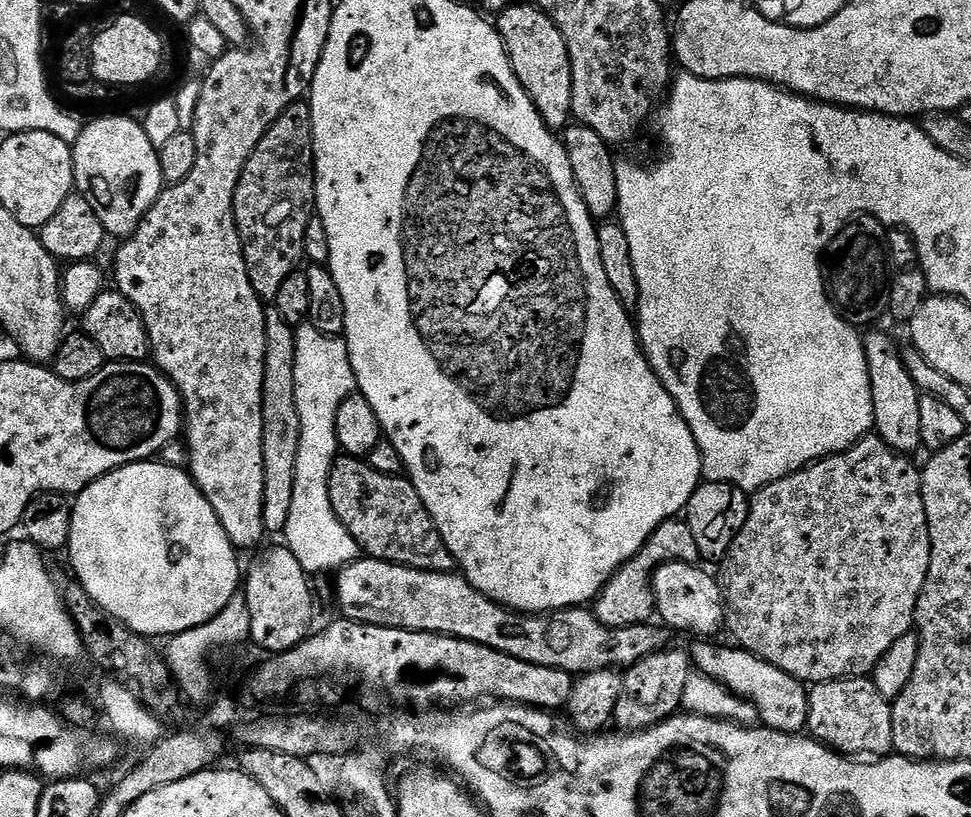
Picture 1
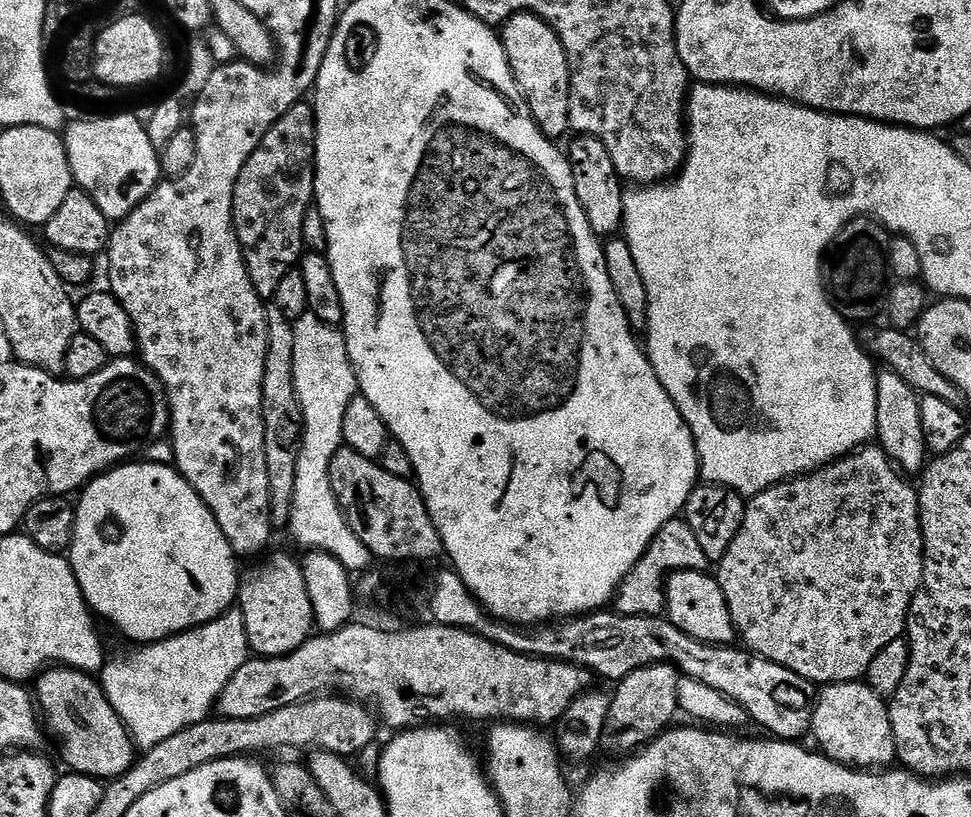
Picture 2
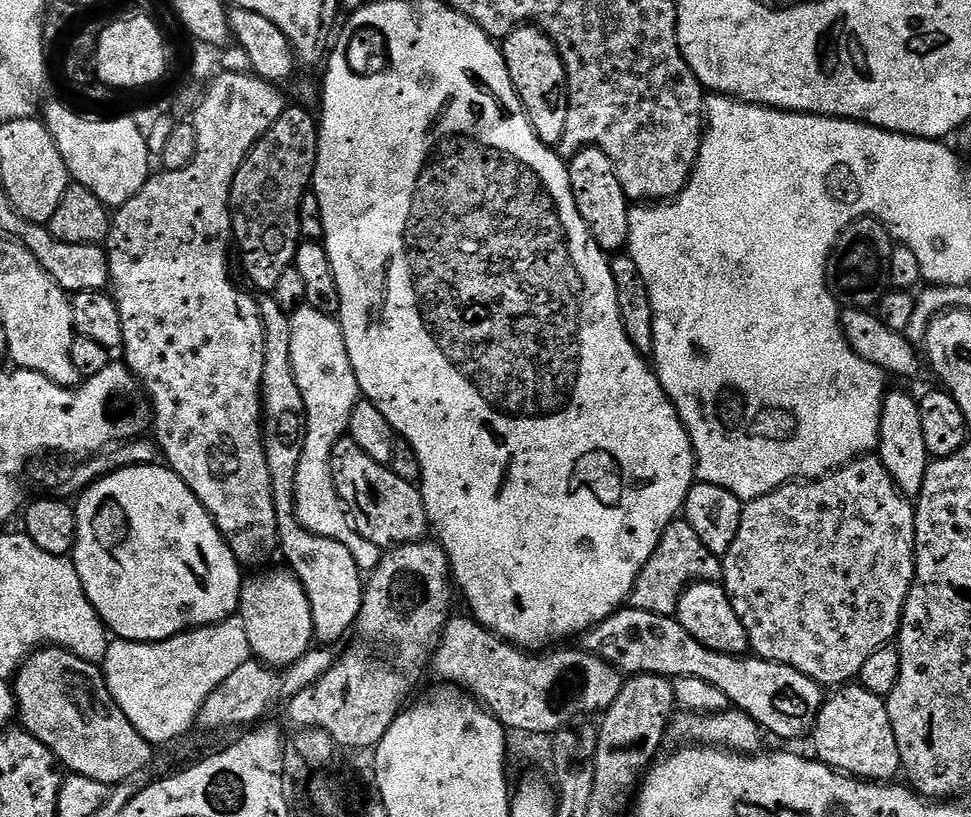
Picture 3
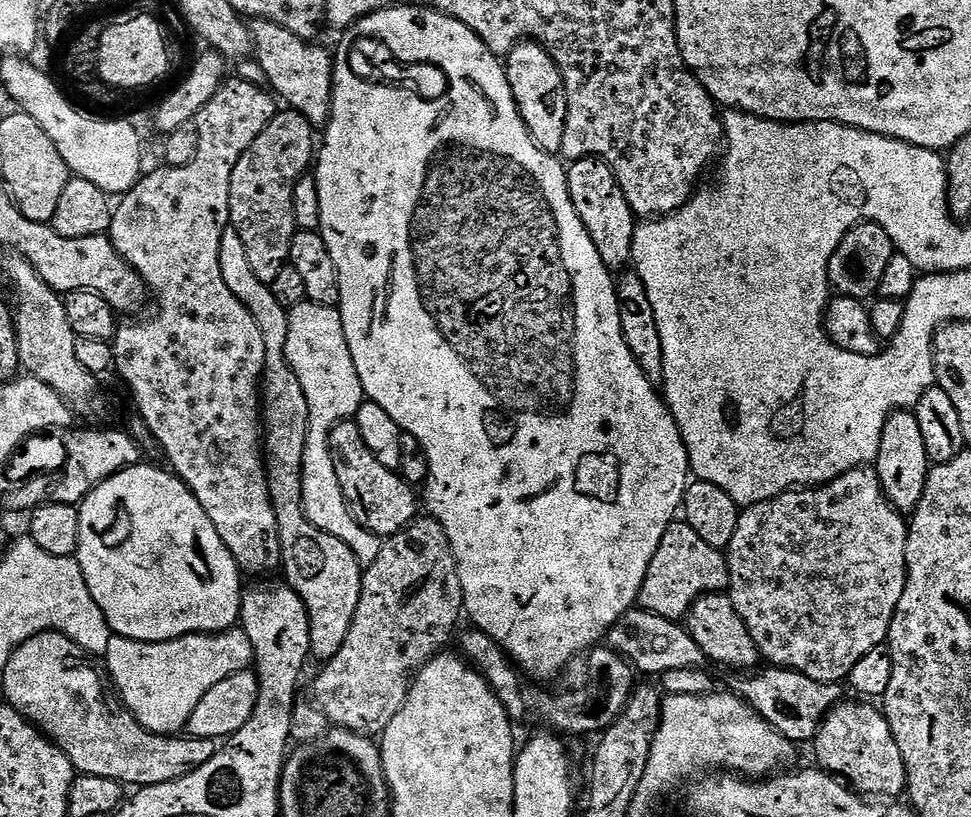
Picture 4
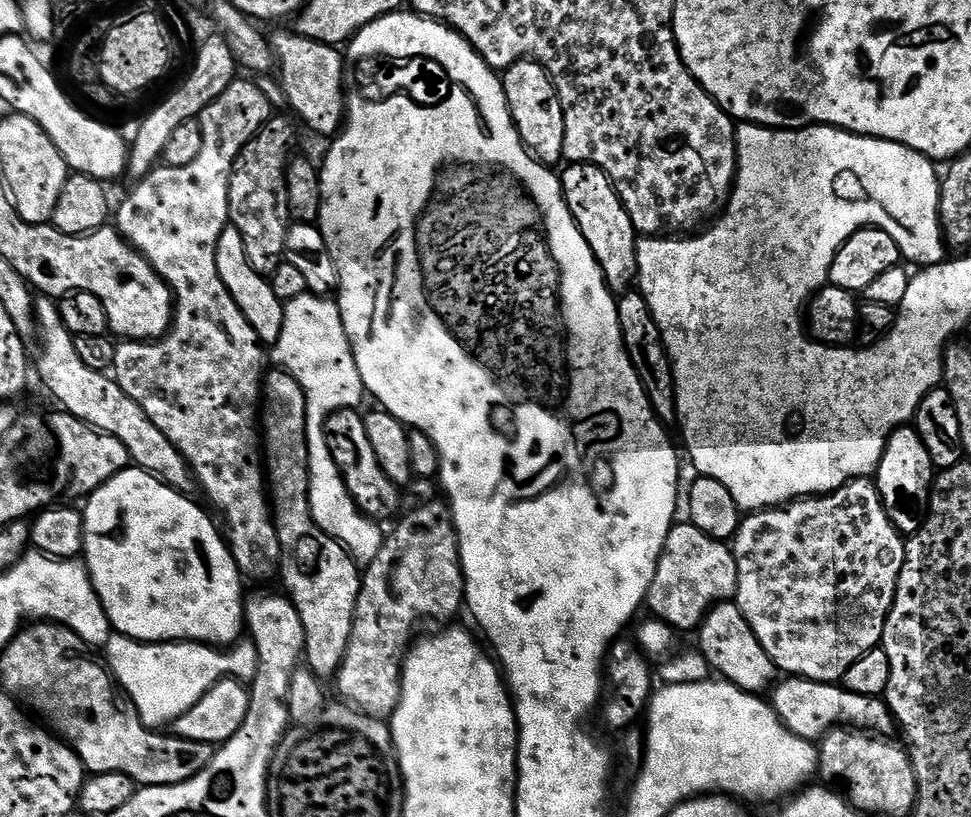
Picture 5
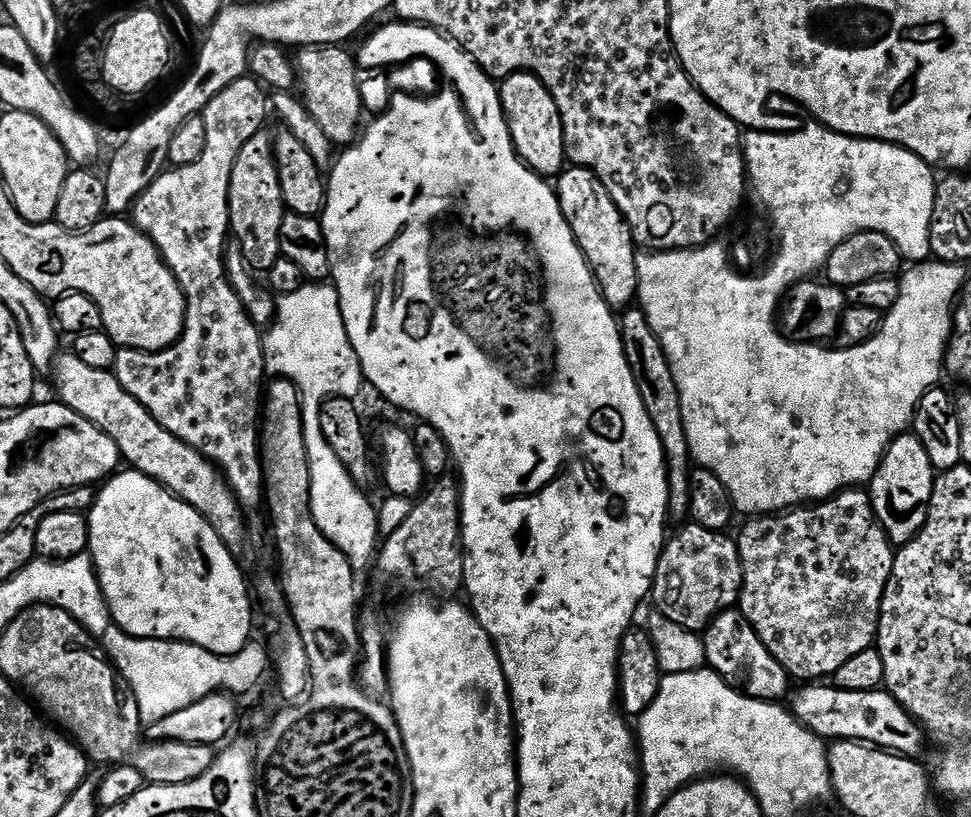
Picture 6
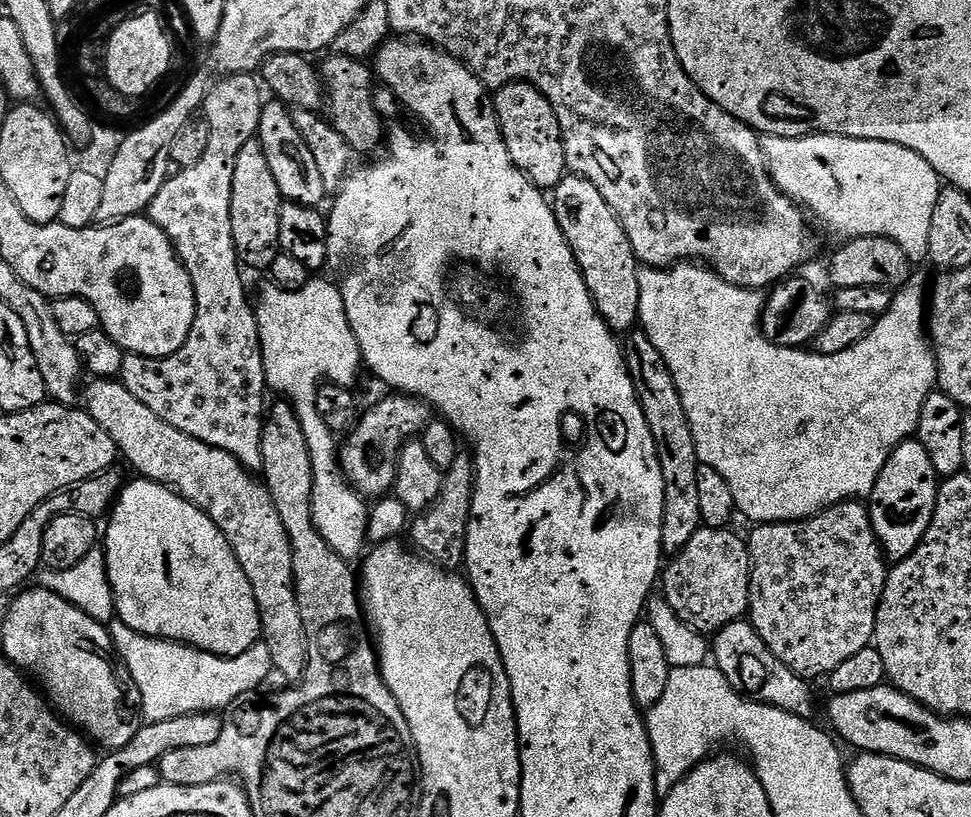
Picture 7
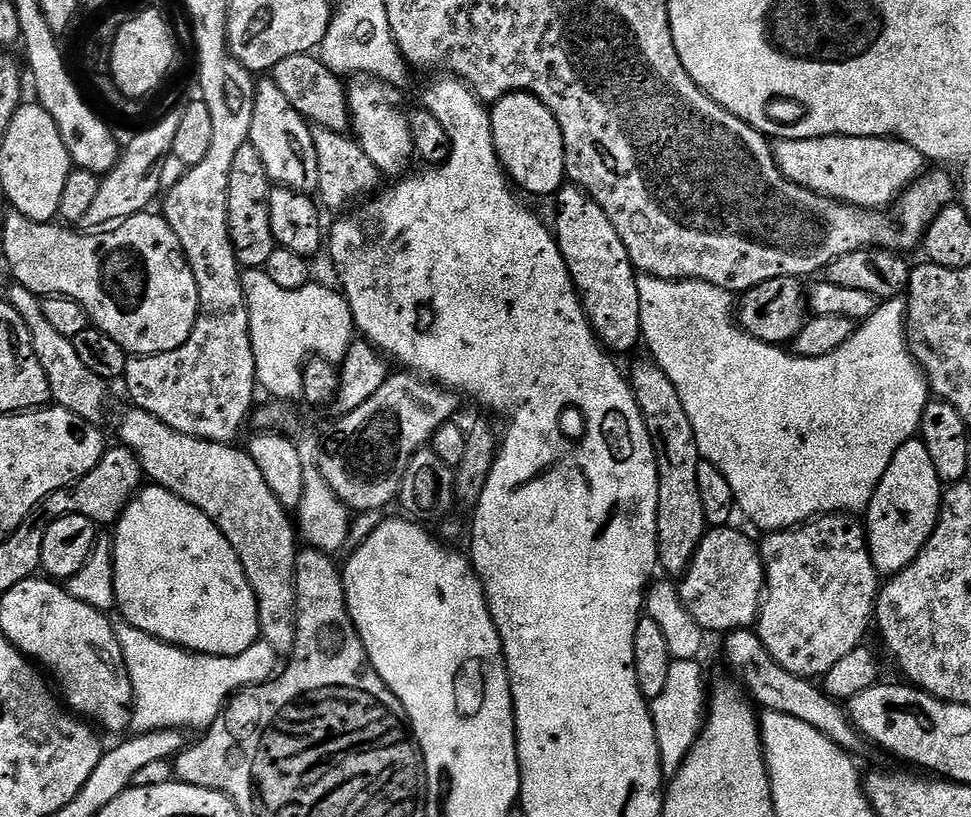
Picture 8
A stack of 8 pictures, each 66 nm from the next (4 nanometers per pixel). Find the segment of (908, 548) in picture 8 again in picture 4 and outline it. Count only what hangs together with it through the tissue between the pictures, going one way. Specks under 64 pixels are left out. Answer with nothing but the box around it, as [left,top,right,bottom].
[874,411,930,514]

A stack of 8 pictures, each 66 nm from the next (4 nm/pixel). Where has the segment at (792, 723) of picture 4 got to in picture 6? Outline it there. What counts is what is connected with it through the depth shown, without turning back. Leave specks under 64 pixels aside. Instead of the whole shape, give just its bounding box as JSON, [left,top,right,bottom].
[790,682,926,757]

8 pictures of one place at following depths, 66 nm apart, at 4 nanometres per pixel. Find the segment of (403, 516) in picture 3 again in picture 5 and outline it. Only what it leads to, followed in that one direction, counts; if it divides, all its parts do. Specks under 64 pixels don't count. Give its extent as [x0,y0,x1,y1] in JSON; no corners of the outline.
[324,408,401,522]

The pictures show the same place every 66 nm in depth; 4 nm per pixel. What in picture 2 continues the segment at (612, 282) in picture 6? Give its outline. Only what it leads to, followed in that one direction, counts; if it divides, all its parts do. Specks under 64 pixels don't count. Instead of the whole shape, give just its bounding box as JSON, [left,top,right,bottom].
[566,136,625,238]

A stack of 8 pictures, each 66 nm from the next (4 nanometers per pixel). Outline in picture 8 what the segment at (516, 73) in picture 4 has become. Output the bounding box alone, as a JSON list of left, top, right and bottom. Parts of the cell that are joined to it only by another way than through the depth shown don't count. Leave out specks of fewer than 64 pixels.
[490,92,566,197]

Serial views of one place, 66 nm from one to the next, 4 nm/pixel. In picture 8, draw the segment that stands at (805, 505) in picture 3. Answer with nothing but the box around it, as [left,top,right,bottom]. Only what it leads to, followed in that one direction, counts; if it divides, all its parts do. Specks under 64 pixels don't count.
[754,514,882,681]

